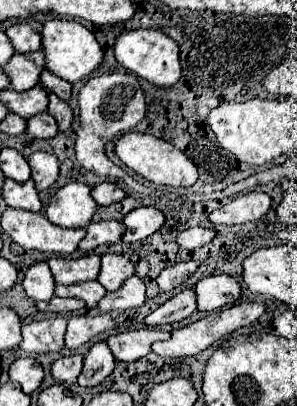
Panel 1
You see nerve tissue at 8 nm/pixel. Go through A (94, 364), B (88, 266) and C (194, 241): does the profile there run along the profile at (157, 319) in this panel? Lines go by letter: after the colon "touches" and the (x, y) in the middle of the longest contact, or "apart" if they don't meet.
A: apart
B: apart
C: apart

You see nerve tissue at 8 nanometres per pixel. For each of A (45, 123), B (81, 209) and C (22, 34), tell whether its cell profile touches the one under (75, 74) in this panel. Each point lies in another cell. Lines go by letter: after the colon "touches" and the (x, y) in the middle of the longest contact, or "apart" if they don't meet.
A: apart
B: apart
C: touches (41, 37)

